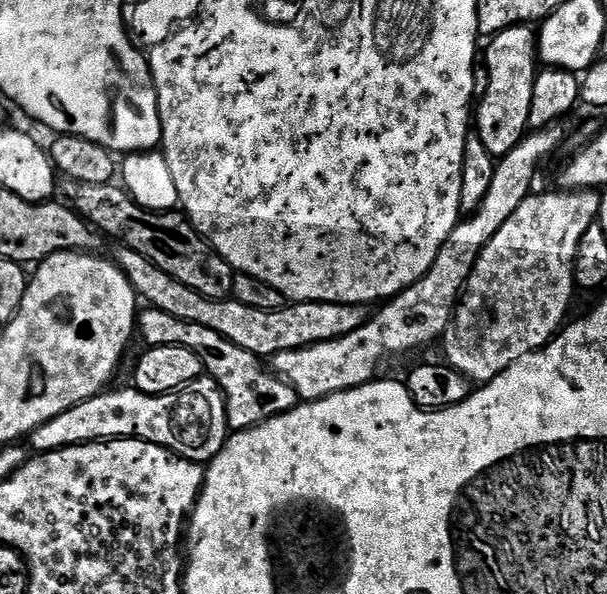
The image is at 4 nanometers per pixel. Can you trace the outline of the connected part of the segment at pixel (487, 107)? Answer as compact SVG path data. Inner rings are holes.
M520 26L506 28L496 36L490 37L485 53L489 70L489 90L478 97L477 107L473 112L473 128L485 142L485 150L496 158L502 158L522 142L529 129L529 105L533 103L533 82L540 67L537 32L534 27Z

